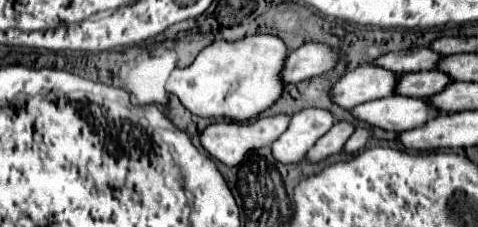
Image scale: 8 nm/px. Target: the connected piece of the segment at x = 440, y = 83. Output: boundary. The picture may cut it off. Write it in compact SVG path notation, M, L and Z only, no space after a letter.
M437 70L401 74L395 84L395 94L409 98L429 98L441 92L449 82L451 80L447 76L441 76Z

